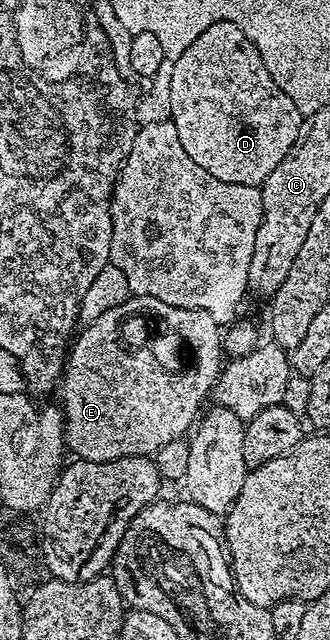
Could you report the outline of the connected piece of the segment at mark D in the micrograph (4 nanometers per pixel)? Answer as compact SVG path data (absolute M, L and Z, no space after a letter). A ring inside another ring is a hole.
M218 21L204 26L175 57L175 64L169 68L167 105L169 121L174 125L179 138L179 148L217 181L262 184L267 174L285 157L289 146L292 108L287 100L280 95L278 87L257 70L252 52L244 46L240 36Z

